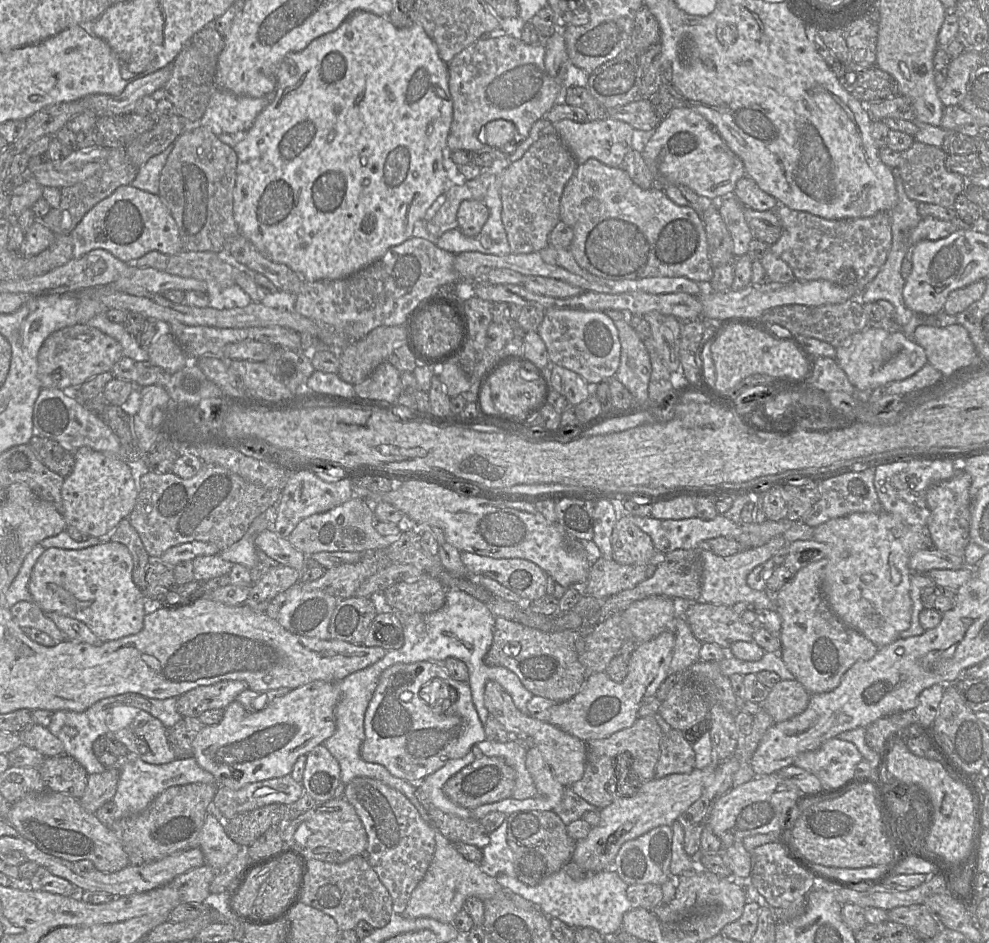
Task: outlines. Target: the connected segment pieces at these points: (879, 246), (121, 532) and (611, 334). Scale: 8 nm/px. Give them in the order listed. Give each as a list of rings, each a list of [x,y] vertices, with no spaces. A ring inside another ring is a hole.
[[[784,205],[776,208],[782,234],[770,251],[786,262],[801,281],[826,280],[858,297],[879,273],[892,246],[890,211],[864,218],[827,220]]]
[[[128,517],[122,519],[111,532],[110,540],[122,543],[128,548],[133,559],[132,579],[145,594],[146,570],[152,557],[146,551],[138,532],[131,525]]]
[[[547,309],[537,333],[546,346],[551,364],[577,373],[587,384],[608,382],[615,376],[621,345],[614,321],[605,312]]]

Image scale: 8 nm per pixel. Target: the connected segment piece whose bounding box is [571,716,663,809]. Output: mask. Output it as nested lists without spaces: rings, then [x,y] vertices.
[[[654,716],[638,718],[628,728],[604,739],[586,743],[587,759],[584,774],[572,785],[572,790],[597,809],[609,806],[620,797],[628,796],[653,779],[660,755],[663,732]]]

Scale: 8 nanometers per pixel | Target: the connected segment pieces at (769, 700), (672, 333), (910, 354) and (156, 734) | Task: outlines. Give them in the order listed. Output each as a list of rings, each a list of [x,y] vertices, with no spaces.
[[[780,680],[762,704],[774,723],[780,723],[801,714],[809,704],[811,694],[794,680]]]
[[[651,311],[643,315],[651,328],[651,338],[663,363],[670,372],[680,366],[680,335],[682,321],[672,315]]]
[[[869,326],[853,335],[849,344],[837,347],[835,360],[857,390],[874,390],[887,383],[904,380],[915,374],[928,363],[925,350],[915,341],[909,340],[903,332],[889,331],[874,326]]]
[[[140,711],[126,727],[112,736],[127,747],[130,755],[148,763],[168,763],[176,758],[168,741],[167,728],[146,711]]]

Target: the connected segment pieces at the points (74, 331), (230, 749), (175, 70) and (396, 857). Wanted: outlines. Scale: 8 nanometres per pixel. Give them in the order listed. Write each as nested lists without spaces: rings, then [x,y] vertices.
[[[76,324],[68,326],[52,333],[42,344],[38,352],[37,376],[41,388],[48,389],[70,389],[70,392],[79,388],[89,379],[111,371],[112,367],[123,357],[121,344],[111,336],[88,324]]]
[[[313,681],[274,698],[265,708],[249,711],[233,701],[222,720],[204,725],[193,740],[193,757],[216,778],[218,786],[239,789],[248,783],[290,775],[297,759],[323,744],[336,731],[338,682]]]
[[[213,26],[198,31],[185,43],[172,62],[170,77],[162,89],[162,96],[173,103],[177,115],[192,122],[199,122],[200,126],[216,135],[241,135],[269,104],[269,97],[238,96],[217,85],[215,74],[223,47],[224,37]]]
[[[354,778],[344,786],[343,797],[354,807],[365,828],[365,856],[392,898],[393,913],[403,914],[412,892],[432,862],[437,830],[421,816],[404,794],[379,780]]]

